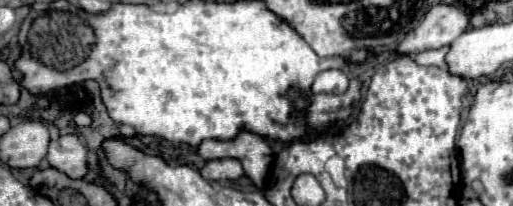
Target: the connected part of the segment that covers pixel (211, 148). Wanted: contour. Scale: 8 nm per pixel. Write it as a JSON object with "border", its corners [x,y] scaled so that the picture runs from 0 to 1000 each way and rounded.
{"border":[[[470,636],[454,684],[404,675],[388,704],[384,743],[404,782],[407,772],[439,772],[439,762],[454,762],[454,772],[470,782],[478,850],[505,917],[513,917],[524,801],[532,782],[532,733],[528,733],[524,694],[513,665],[485,646],[485,636]]]}

